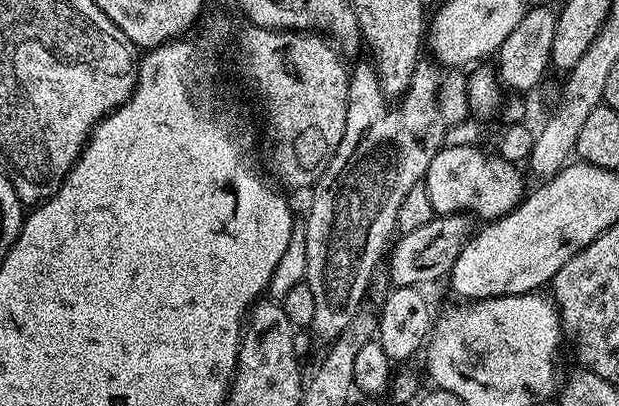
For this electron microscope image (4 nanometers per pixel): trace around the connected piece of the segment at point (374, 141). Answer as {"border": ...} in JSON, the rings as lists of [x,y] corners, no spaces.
{"border":[[[421,61],[416,66],[408,92],[395,105],[390,105],[388,96],[380,88],[380,78],[371,62],[358,64],[348,76],[346,133],[330,165],[314,185],[308,224],[302,227],[306,239],[306,282],[310,285],[310,293],[314,293],[314,321],[310,331],[327,341],[335,340],[348,328],[350,321],[361,314],[360,302],[368,291],[368,282],[376,266],[379,263],[381,266],[396,231],[398,205],[402,205],[406,193],[423,180],[426,169],[430,169],[430,161],[434,161],[434,153],[445,146],[448,130],[469,116],[465,72],[445,69],[435,61],[429,63]]]}

